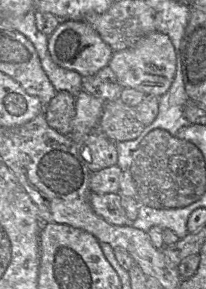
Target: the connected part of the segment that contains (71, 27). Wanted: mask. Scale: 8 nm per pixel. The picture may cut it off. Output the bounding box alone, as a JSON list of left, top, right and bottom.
[48,20,114,78]

